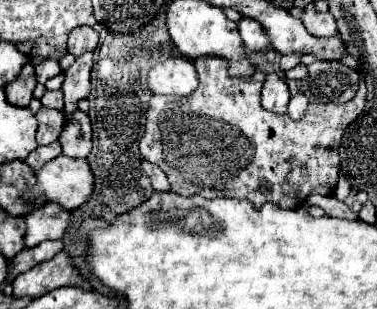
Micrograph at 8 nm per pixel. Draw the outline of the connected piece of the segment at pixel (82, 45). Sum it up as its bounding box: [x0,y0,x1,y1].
[67,26,99,56]

